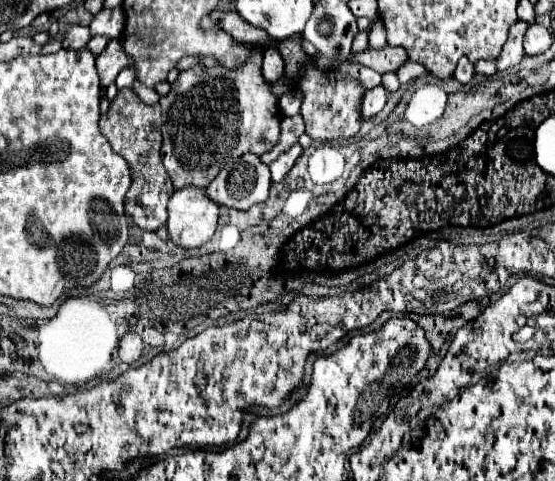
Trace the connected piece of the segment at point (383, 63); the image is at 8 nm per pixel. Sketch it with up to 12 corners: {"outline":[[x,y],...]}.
{"outline":[[371,48],[343,62],[357,62],[379,74],[397,72],[407,60],[403,48]]}

